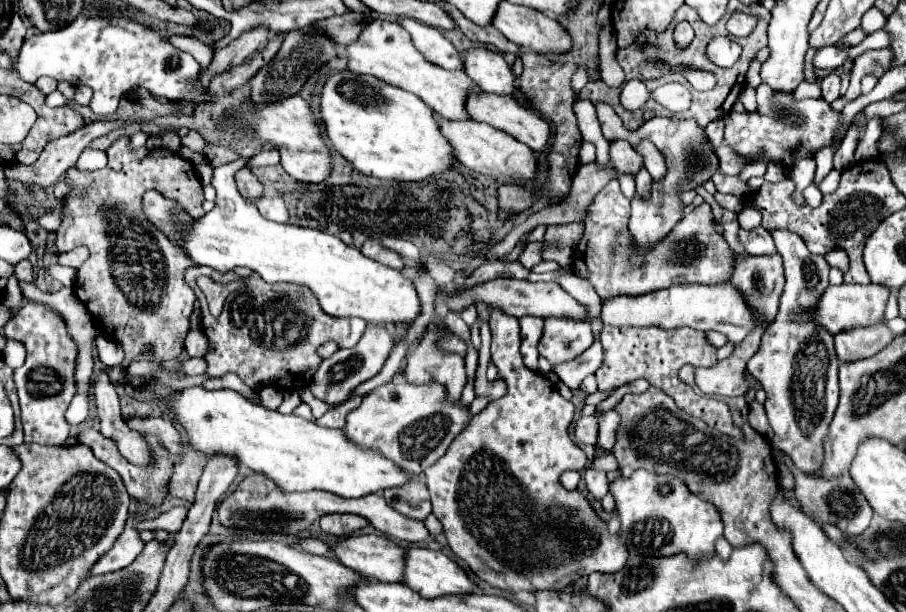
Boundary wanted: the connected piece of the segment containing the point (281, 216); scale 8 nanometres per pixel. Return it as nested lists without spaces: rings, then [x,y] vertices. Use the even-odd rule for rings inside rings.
[[[260,196],[256,200],[256,208],[260,210],[260,214],[272,222],[288,222],[288,210],[284,206],[282,196]]]

